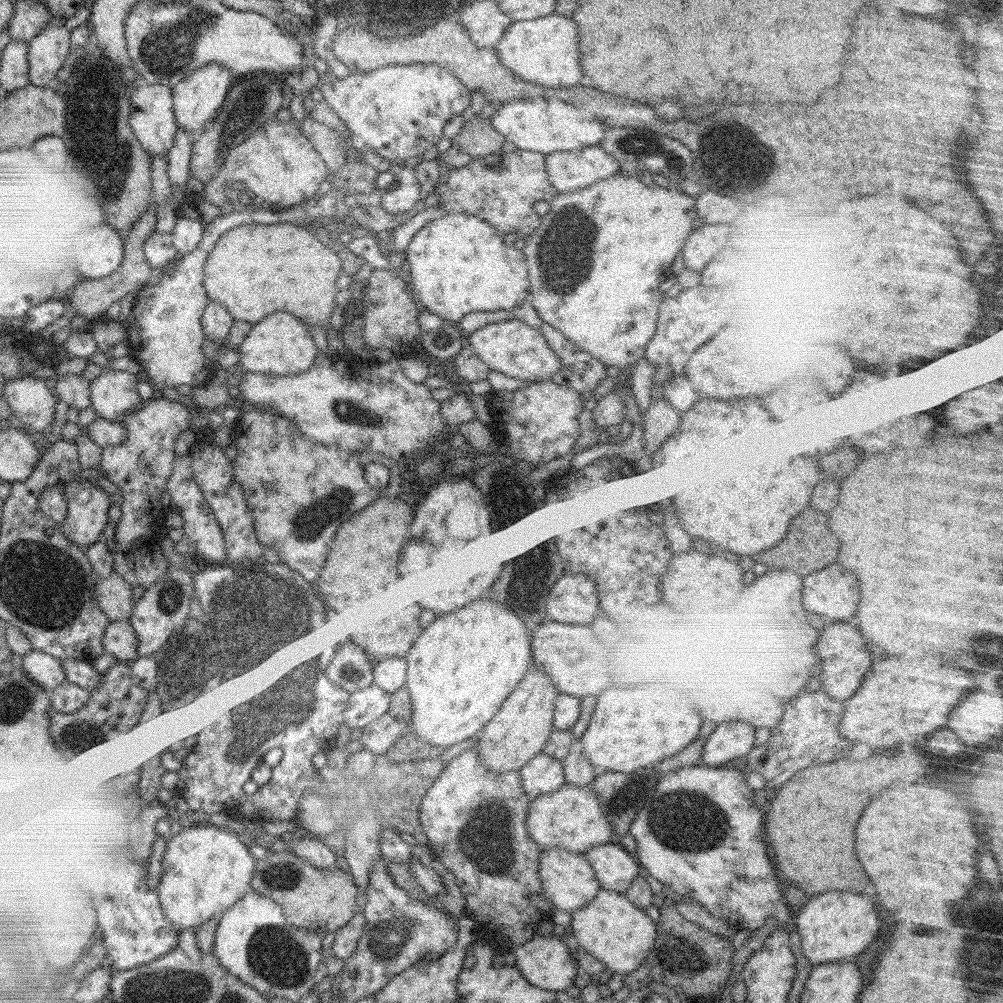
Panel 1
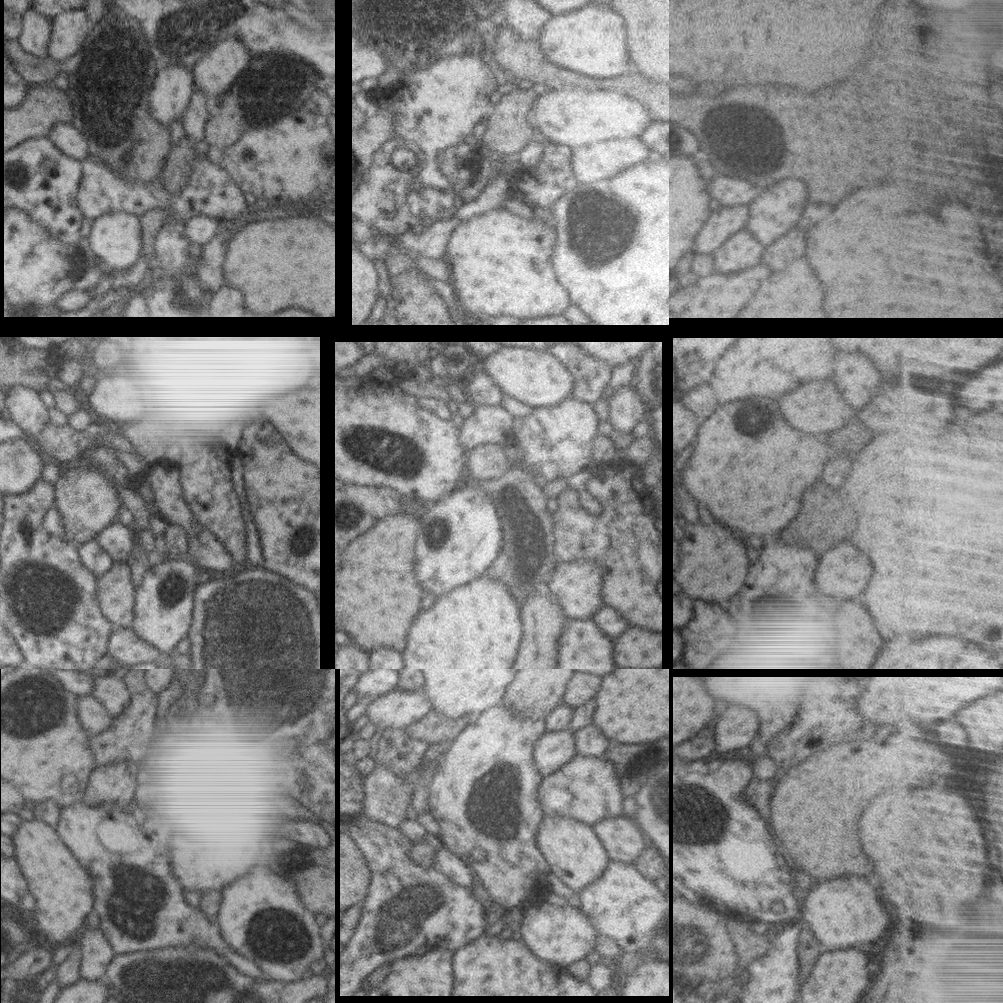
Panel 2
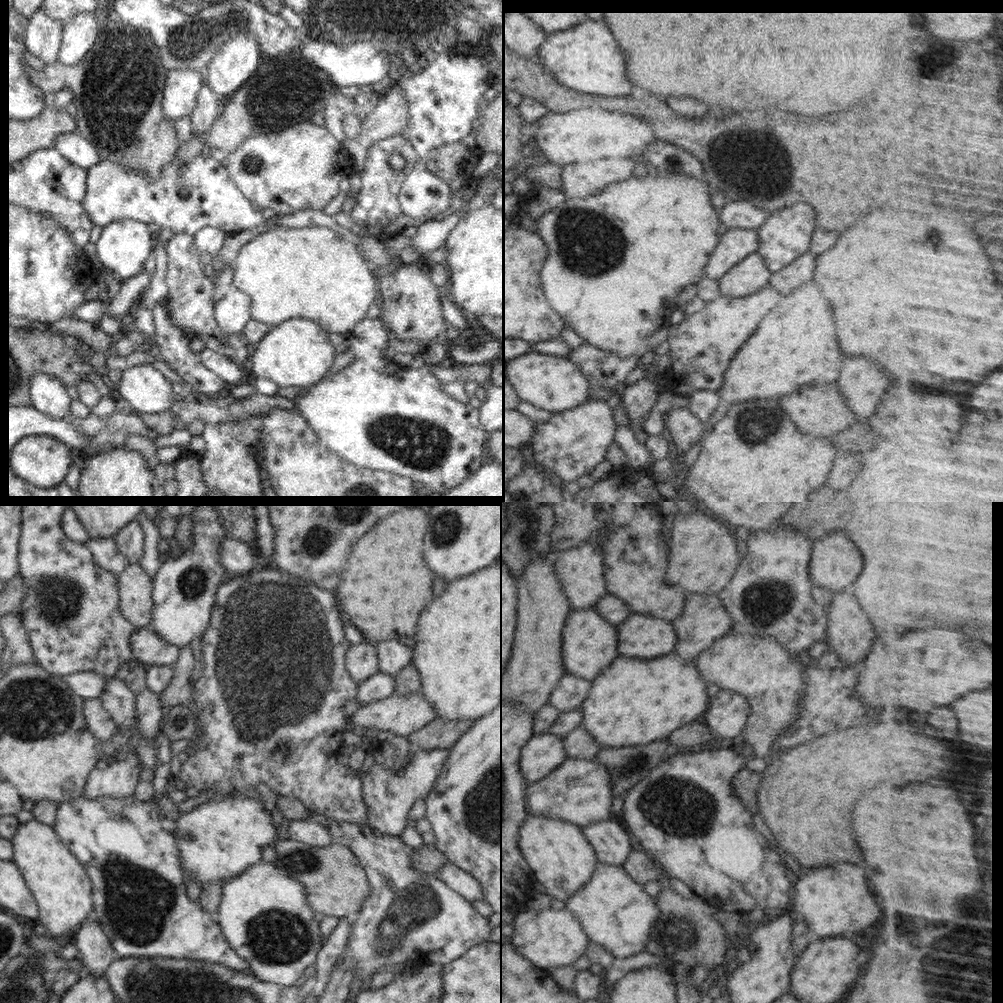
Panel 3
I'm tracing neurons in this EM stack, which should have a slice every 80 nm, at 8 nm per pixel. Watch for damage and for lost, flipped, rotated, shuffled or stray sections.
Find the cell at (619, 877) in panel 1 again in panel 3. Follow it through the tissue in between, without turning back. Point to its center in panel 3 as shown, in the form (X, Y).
(612, 843)

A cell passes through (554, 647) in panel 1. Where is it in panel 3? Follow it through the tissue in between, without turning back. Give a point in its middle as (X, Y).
(590, 645)

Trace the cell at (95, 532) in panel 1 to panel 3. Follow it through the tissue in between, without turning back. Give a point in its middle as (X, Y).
(117, 485)

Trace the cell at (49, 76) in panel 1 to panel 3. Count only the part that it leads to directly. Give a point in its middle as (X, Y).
(80, 34)

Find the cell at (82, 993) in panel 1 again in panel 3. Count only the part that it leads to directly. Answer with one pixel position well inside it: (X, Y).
(94, 948)

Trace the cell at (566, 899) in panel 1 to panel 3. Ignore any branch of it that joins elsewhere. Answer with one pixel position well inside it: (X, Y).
(560, 856)

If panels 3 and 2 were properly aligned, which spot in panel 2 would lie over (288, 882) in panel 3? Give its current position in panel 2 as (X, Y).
(291, 878)

